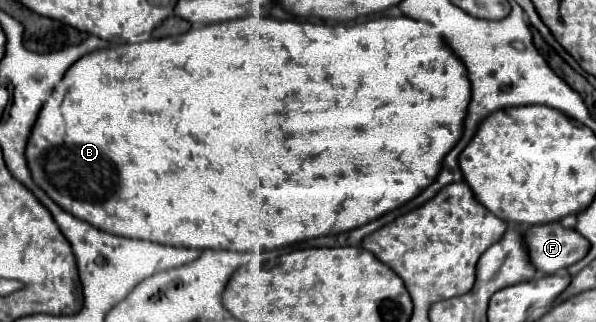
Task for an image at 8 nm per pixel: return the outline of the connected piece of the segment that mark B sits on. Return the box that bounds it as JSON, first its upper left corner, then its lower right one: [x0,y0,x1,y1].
[27,17,471,251]

